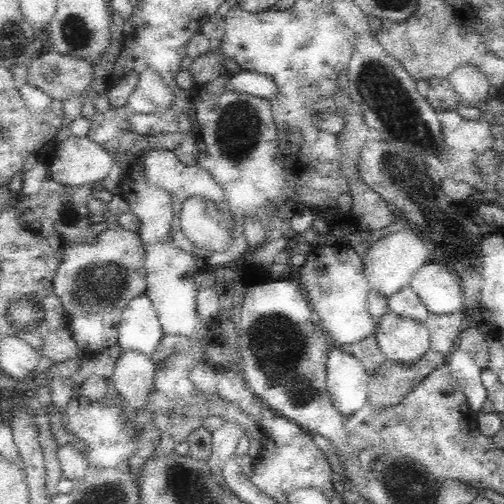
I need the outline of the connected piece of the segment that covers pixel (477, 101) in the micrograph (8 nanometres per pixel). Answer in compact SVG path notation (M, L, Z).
M471 63L458 66L447 77L466 105L482 107L490 99L490 83L477 66Z

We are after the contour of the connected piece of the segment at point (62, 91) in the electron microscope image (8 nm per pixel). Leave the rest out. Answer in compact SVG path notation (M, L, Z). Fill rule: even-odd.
M43 51L29 61L25 80L50 98L66 100L83 97L92 84L94 64L74 55Z

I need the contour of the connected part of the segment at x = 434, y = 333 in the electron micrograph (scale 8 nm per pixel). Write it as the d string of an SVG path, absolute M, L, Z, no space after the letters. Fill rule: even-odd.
M431 313L425 322L430 333L430 348L448 356L456 348L456 341L464 330L464 319L467 319L464 313Z

